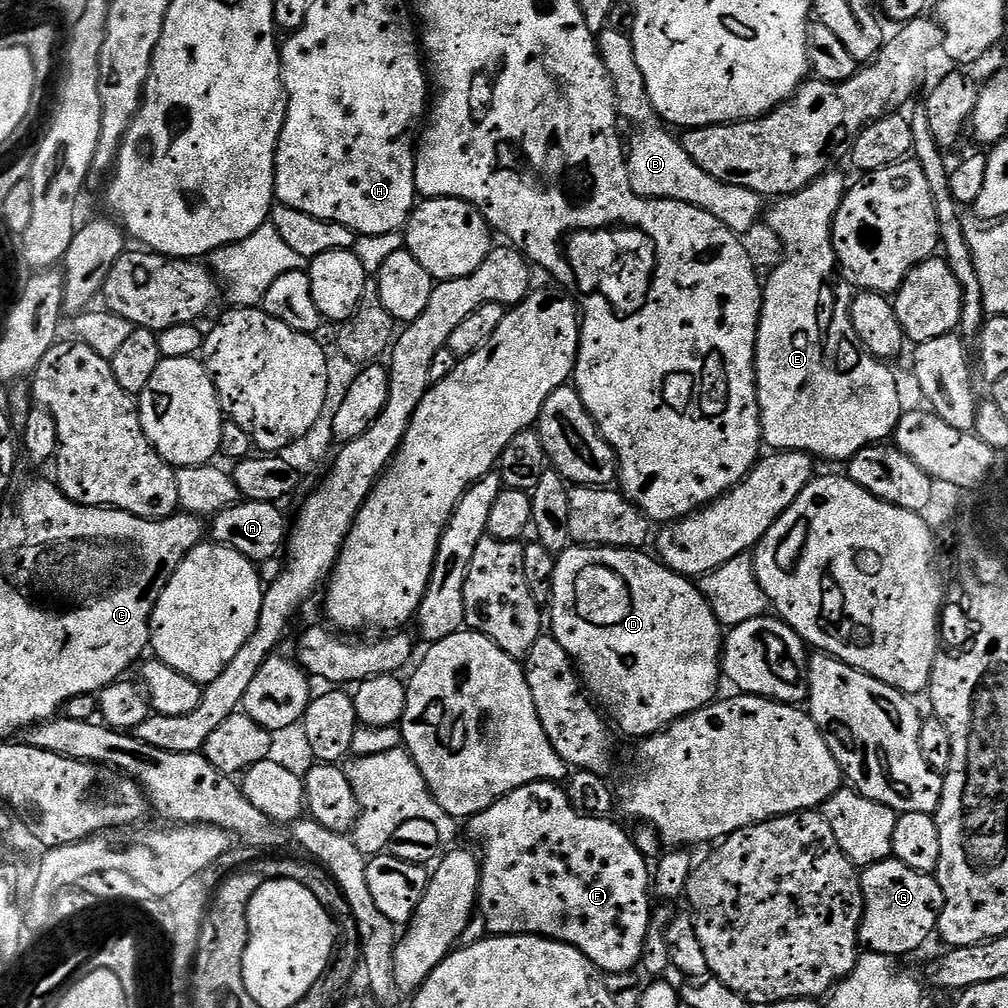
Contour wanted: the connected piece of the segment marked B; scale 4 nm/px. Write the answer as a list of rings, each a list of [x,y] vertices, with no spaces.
[[[659,127],[644,128],[633,138],[632,144],[630,140],[626,159],[634,194],[653,200],[677,200],[698,206],[714,214],[718,222],[737,234],[761,223],[766,208],[765,197],[759,196],[754,190],[746,190],[746,186],[730,186],[730,182],[718,182],[718,178],[710,178],[710,174],[706,174],[706,170],[702,170],[702,166],[698,166],[690,154],[686,154],[683,143],[677,137],[675,140],[667,127]]]

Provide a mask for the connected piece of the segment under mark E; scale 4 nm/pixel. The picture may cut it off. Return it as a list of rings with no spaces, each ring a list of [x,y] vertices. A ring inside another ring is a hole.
[[[833,170],[820,179],[815,180],[810,186],[806,186],[800,192],[792,196],[777,199],[776,204],[767,209],[766,223],[778,236],[783,248],[783,260],[776,268],[771,269],[772,276],[762,288],[762,303],[760,305],[760,329],[756,335],[756,393],[760,403],[760,431],[762,440],[769,449],[783,450],[785,452],[806,452],[813,458],[821,456],[824,460],[841,460],[847,462],[852,459],[858,450],[869,448],[872,444],[887,441],[893,435],[902,415],[900,408],[900,388],[896,385],[896,376],[887,368],[889,366],[883,359],[876,359],[864,347],[855,332],[854,323],[851,322],[851,306],[854,292],[847,283],[839,279],[832,280],[832,271],[837,271],[836,255],[832,249],[832,219],[838,214],[838,206],[844,201],[846,183],[839,176],[839,171]]]

